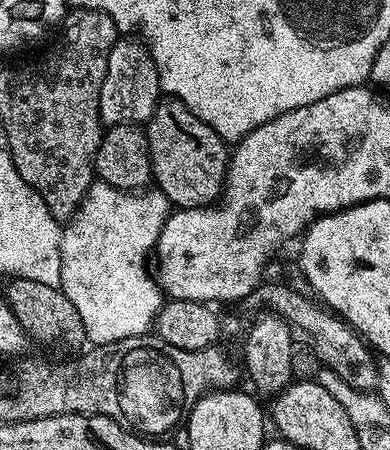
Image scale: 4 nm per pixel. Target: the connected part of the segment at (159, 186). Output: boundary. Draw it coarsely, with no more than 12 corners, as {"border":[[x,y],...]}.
{"border":[[183,101],[143,127],[156,190],[174,208],[212,204],[230,148]]}

